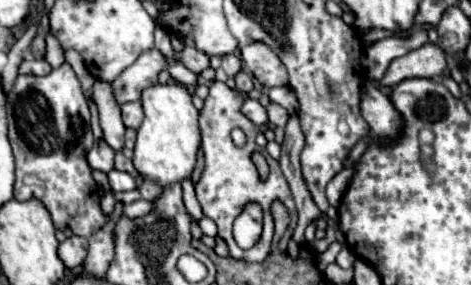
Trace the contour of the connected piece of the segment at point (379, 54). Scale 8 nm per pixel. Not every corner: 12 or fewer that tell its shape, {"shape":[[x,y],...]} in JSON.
{"shape":[[419,30],[409,40],[391,36],[367,46],[361,64],[381,80],[393,58],[427,42]]}

